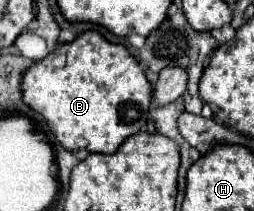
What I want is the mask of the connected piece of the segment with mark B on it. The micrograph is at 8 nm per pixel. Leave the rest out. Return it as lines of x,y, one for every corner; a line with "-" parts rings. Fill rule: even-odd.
84,31
70,43
60,43
42,61
28,67
22,75
24,103
50,125
58,143
68,151
87,149
90,153
114,153
124,139
138,133
150,111
150,91
144,69
120,43
108,43
98,31

